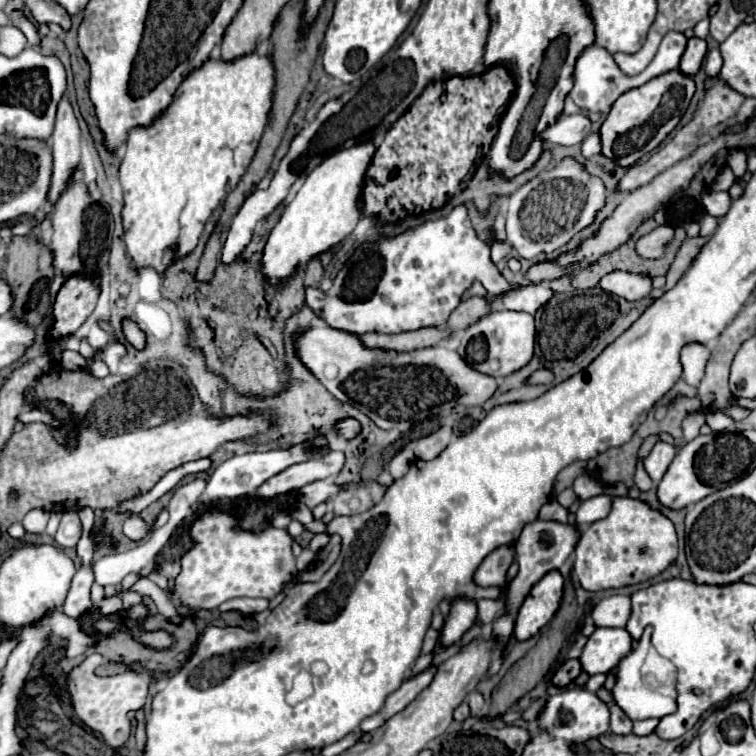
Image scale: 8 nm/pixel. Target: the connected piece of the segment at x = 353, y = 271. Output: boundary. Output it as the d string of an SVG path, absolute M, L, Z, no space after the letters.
M459 204L447 216L427 220L397 236L361 244L349 262L335 274L327 292L313 286L305 287L305 304L331 328L349 334L399 334L445 324L447 316L461 302L463 292L471 288L475 280L479 280L487 292L499 296L505 308L529 314L535 314L555 294L547 284L523 284L523 288L515 288L515 282L509 284L491 262L489 246L467 226L467 206Z

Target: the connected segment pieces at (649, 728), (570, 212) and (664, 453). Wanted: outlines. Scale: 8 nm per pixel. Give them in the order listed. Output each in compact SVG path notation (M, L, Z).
M645 718L645 720L637 720L637 722L635 722L633 732L635 732L637 736L647 736L647 734L651 734L651 732L655 730L655 724L657 724L657 722L659 722L657 718Z
M563 158L555 168L543 170L533 180L525 182L519 190L515 190L507 198L507 240L519 252L521 258L535 258L537 254L551 254L565 246L585 226L589 226L597 214L597 210L605 204L605 184L601 178L589 174L585 166L581 166L573 158Z
M657 442L655 444L655 448L651 450L651 454L643 462L647 474L653 480L653 484L661 482L661 478L667 472L667 468L669 468L671 460L675 458L675 454L677 454L677 450L675 450L673 444L667 444L667 442Z

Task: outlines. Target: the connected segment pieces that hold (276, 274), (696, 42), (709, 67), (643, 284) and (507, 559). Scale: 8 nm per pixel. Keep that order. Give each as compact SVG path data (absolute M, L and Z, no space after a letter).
M373 142L355 144L351 148L337 150L327 156L305 180L295 198L285 206L285 212L277 226L273 228L265 252L263 252L263 274L269 282L279 284L283 278L291 276L297 264L305 264L313 256L319 256L329 246L345 240L357 226L361 208L361 190L367 166L375 154Z
M689 38L687 42L687 48L683 52L683 58L681 58L681 72L687 72L687 74L695 74L699 68L701 68L701 62L705 58L705 52L707 52L707 44L705 40L701 38Z
M709 50L707 58L705 58L705 72L707 72L707 76L717 76L721 66L723 66L723 60L721 60L719 50Z
M607 274L601 278L599 286L605 292L611 292L627 300L641 300L653 290L651 280L653 280L651 276L641 274Z
M499 546L477 568L475 582L479 586L497 586L497 588L503 590L505 582L507 582L507 570L513 562L515 562L513 546Z

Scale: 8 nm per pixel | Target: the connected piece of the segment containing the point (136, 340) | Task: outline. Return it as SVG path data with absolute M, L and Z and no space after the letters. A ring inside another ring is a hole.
M123 318L123 320L121 320L121 328L123 328L123 336L125 336L125 340L127 340L133 348L137 348L137 350L143 350L143 348L145 348L145 344L147 344L145 332L143 332L133 320Z

